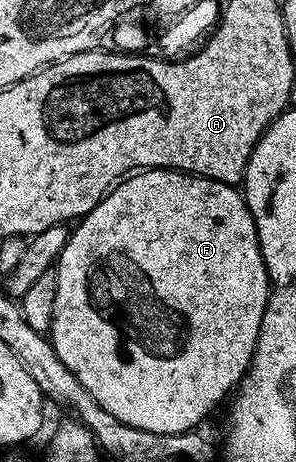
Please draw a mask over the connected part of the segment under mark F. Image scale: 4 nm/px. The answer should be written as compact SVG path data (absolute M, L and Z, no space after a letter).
M149 168L133 173L113 186L92 211L79 219L77 226L80 227L69 233L66 248L62 248L54 267L56 296L50 341L62 364L66 364L66 368L70 368L74 376L78 376L82 388L86 388L86 392L90 392L90 396L94 396L94 400L98 400L98 404L102 404L102 408L110 412L110 416L118 416L122 424L159 434L186 434L195 431L199 427L196 425L228 393L231 395L248 373L252 357L256 354L262 316L270 297L270 283L266 264L262 260L254 216L250 216L250 208L244 202L243 193L235 186L228 186L213 178L201 178L199 174Z

